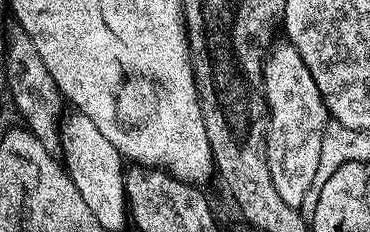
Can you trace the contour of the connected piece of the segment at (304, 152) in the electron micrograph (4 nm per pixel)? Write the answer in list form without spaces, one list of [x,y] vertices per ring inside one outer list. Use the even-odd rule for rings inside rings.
[[[276,44],[263,63],[263,91],[267,94],[267,106],[271,112],[267,128],[267,158],[273,185],[281,199],[285,199],[289,207],[302,210],[305,195],[309,195],[309,187],[313,187],[313,179],[319,177],[321,139],[329,124],[329,114],[309,67],[305,67],[305,59],[301,59],[291,44],[282,44]]]

